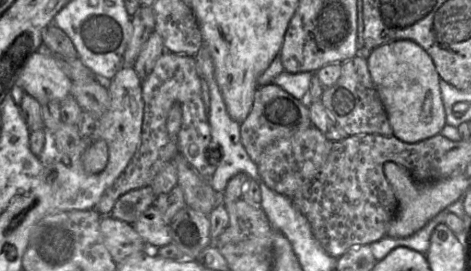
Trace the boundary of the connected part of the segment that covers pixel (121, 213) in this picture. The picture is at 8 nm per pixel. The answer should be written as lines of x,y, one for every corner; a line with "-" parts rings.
151,185
131,190
116,201
110,216
133,225
157,199

